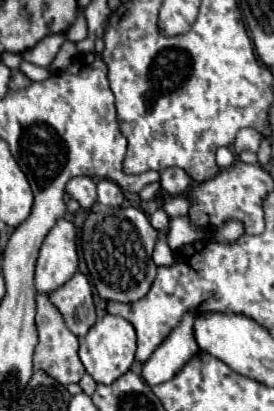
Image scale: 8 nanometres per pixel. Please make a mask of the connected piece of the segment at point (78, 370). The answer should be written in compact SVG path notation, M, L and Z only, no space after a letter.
M36 294L36 330L38 330L38 344L34 352L34 370L44 370L56 382L64 386L72 382L80 382L84 374L84 366L78 358L78 338L66 330L66 322L62 322L62 314L58 308L48 300L48 294Z

